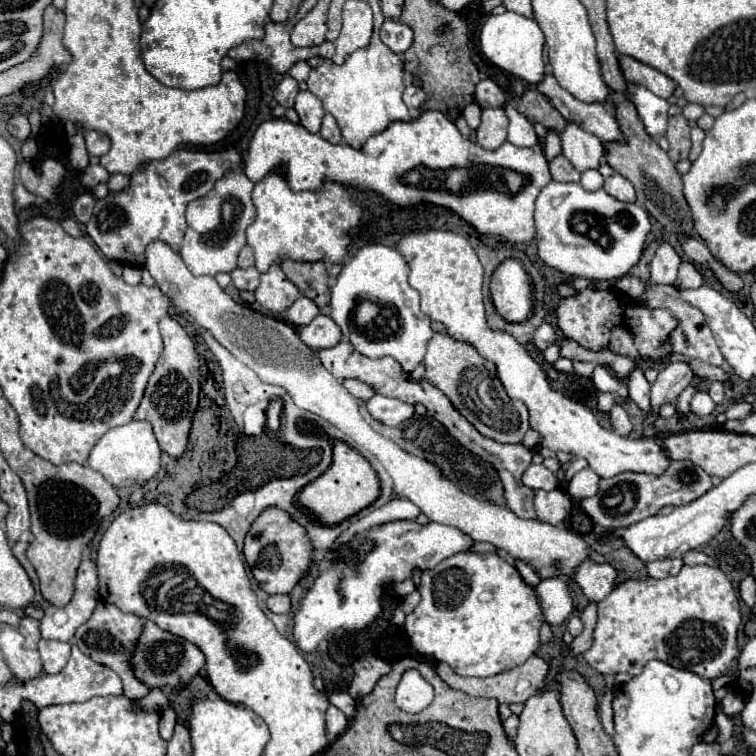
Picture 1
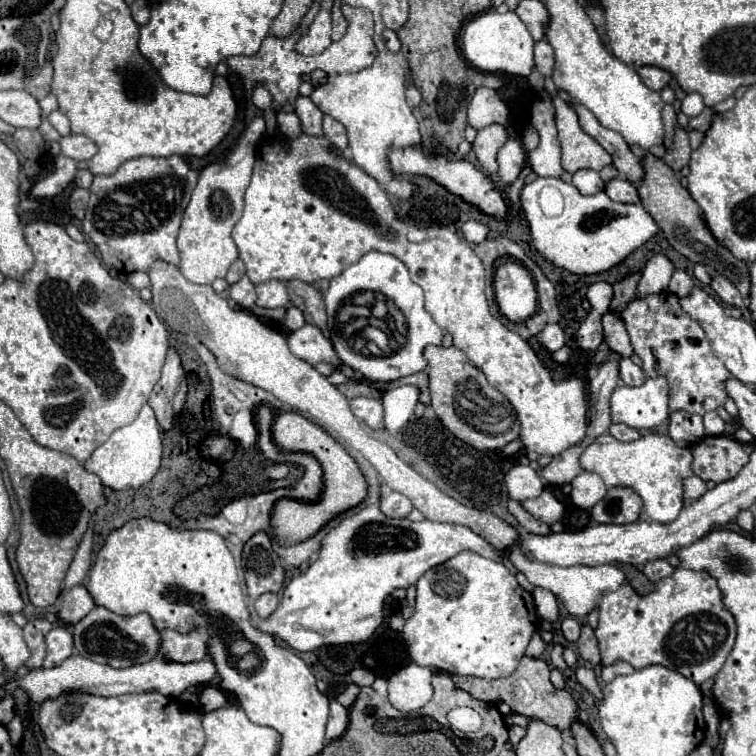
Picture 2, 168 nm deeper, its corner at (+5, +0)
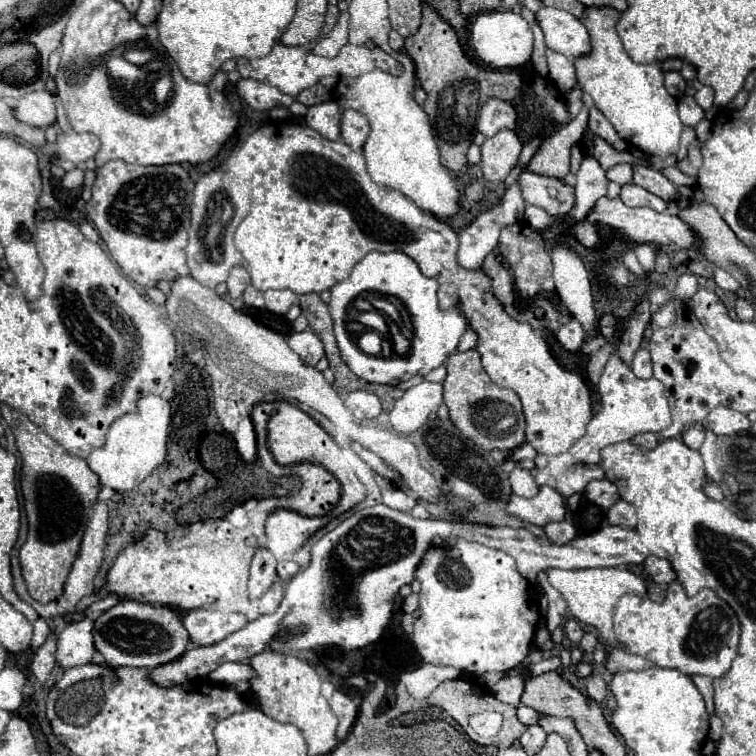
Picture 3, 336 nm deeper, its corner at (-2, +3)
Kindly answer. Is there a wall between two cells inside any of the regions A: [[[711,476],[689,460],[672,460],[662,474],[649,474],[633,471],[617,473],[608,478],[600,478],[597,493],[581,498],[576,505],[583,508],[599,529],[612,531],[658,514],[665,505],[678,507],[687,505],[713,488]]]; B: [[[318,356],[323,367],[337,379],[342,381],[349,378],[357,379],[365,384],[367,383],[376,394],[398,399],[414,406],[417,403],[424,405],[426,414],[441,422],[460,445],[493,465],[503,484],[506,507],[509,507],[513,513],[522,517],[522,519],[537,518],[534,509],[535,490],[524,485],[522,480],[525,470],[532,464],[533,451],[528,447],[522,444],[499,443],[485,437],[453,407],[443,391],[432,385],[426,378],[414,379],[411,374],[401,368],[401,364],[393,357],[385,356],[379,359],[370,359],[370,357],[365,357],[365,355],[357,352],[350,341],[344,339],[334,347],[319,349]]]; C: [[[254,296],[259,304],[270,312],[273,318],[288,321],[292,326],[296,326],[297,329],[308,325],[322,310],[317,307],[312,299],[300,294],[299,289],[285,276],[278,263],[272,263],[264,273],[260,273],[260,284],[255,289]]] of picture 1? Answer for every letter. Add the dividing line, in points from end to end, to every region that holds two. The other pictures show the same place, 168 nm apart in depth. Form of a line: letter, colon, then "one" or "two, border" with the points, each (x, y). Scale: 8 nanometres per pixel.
A: one
B: one
C: two, border (301, 295), (289, 308), (283, 312), (271, 315)

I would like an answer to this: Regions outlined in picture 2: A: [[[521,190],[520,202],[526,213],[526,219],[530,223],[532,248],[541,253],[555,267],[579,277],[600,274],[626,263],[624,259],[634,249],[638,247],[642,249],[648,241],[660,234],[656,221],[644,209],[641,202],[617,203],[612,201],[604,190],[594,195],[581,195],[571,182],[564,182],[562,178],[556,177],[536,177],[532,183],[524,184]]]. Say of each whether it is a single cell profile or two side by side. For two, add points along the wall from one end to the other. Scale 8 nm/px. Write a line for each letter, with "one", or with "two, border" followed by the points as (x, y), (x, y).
A: one

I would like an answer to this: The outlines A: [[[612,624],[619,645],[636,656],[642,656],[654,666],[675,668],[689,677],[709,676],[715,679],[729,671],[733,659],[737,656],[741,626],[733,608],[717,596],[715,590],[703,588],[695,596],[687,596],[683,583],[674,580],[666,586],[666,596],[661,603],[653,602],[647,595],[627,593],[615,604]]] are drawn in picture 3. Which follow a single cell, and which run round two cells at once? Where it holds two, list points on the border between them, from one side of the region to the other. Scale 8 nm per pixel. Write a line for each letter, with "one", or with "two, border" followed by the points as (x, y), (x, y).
A: one

